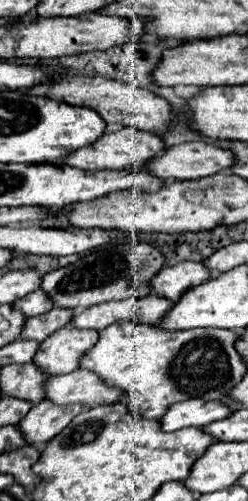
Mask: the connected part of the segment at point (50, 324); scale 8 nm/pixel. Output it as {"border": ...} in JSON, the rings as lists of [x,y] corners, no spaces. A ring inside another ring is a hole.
{"border":[[[53,308],[53,312],[47,312],[47,314],[41,314],[41,316],[35,316],[35,318],[27,318],[23,338],[43,342],[53,332],[71,324],[73,316],[75,316],[75,312],[71,308]]]}

